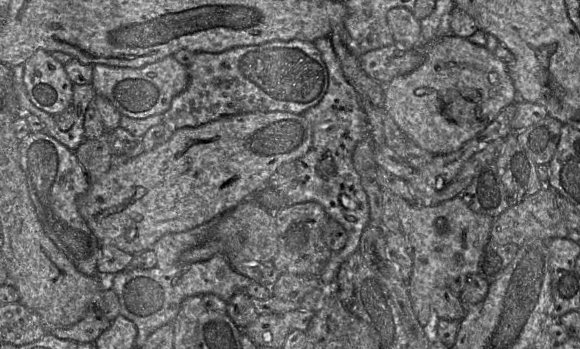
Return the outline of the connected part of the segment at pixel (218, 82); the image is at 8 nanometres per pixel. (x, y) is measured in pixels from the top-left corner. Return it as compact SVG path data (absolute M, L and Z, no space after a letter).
M303 40L271 41L221 53L198 52L187 68L186 88L162 114L162 123L174 131L241 113L281 111L302 115L322 100L329 82L319 51Z

